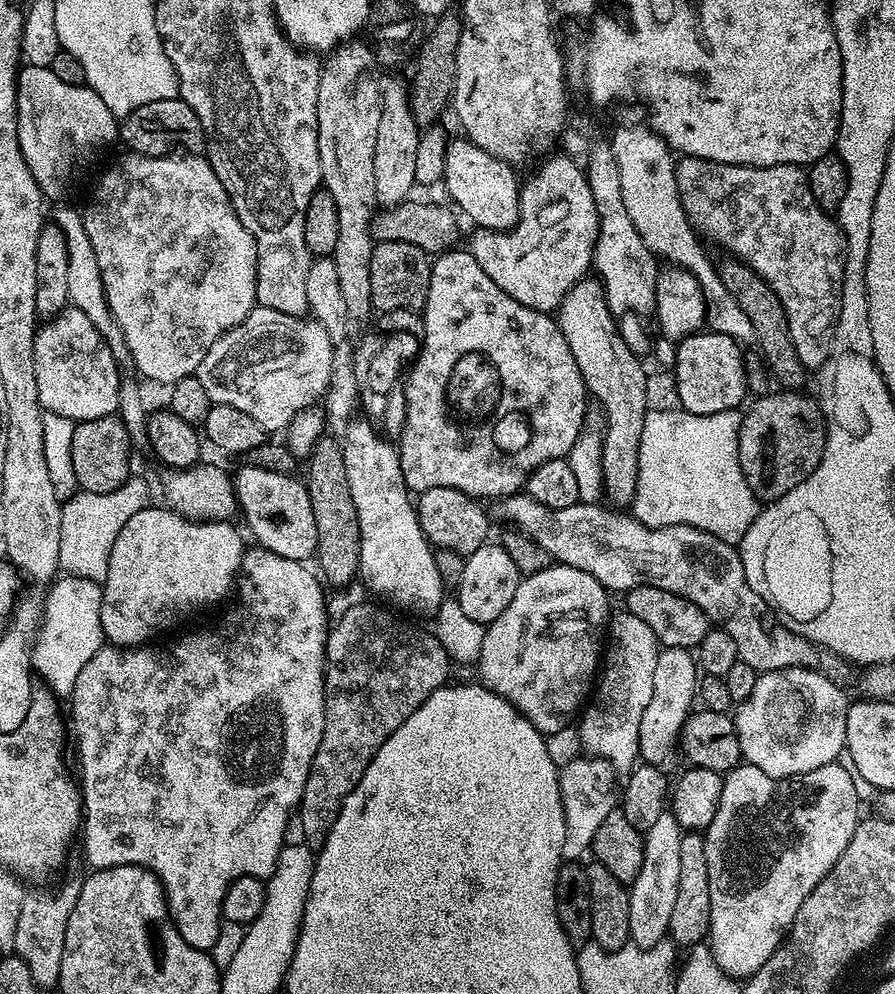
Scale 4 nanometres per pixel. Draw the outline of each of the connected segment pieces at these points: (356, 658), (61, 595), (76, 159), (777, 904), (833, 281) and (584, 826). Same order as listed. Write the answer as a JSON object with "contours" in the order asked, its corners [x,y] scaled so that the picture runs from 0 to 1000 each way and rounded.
{"contours":[[[[399,606],[393,609],[391,614],[387,614],[381,620],[374,621],[373,627],[366,634],[366,645],[362,647],[362,733],[360,734],[360,746],[351,759],[351,767],[346,771],[346,779],[342,783],[342,791],[337,795],[337,803],[333,810],[335,837],[340,840],[337,845],[340,849],[350,855],[356,854],[358,850],[361,849],[362,844],[366,841],[366,836],[371,833],[372,827],[378,823],[382,807],[391,799],[393,792],[402,786],[409,771],[413,771],[413,767],[418,763],[418,759],[427,751],[427,746],[431,746],[431,742],[436,738],[440,738],[440,734],[445,734],[445,730],[449,730],[449,726],[454,726],[454,722],[458,722],[458,718],[463,718],[463,714],[467,714],[467,710],[472,710],[472,706],[476,706],[476,702],[480,702],[480,698],[485,698],[485,694],[496,691],[503,684],[503,680],[501,680],[503,661],[486,639],[482,635],[473,636],[472,633],[464,632],[463,629],[455,628],[451,624],[446,624],[446,622],[451,622],[444,619],[441,615],[435,614],[423,607],[420,608]]],[[[74,577],[66,580],[50,599],[49,619],[36,648],[35,669],[64,701],[79,699],[92,671],[113,652],[107,649],[107,593],[112,590],[113,587],[98,581]]],[[[27,66],[18,74],[18,110],[20,111],[20,147],[25,147],[25,159],[29,159],[29,167],[34,167],[34,175],[38,175],[38,183],[42,183],[45,193],[55,202],[63,201],[76,189],[85,169],[89,169],[106,153],[115,151],[120,145],[130,145],[134,136],[132,119],[105,95],[105,91],[92,84],[78,87],[60,74],[58,67]]],[[[828,767],[809,781],[807,803],[802,807],[798,827],[793,827],[785,842],[789,847],[789,875],[793,877],[793,932],[789,946],[794,953],[796,963],[800,965],[802,972],[812,982],[819,984],[840,982],[872,955],[879,943],[880,935],[885,933],[892,915],[896,915],[896,907],[901,907],[905,895],[909,895],[909,891],[914,891],[914,887],[918,887],[918,883],[923,883],[923,879],[927,879],[932,867],[936,867],[936,863],[941,863],[941,855],[945,855],[945,851],[950,851],[950,843],[954,843],[956,830],[963,824],[961,812],[963,812],[963,806],[955,798],[950,779],[945,779],[935,767],[916,771],[912,775],[905,775],[904,778],[893,778],[874,785],[858,782],[846,771]]],[[[766,157],[754,162],[755,186],[760,192],[760,202],[764,208],[764,214],[769,216],[769,224],[778,230],[783,238],[797,241],[806,245],[810,255],[823,258],[823,260],[836,266],[849,279],[869,296],[869,304],[874,304],[874,312],[878,312],[878,320],[883,328],[883,340],[887,344],[887,352],[901,372],[915,372],[923,364],[927,356],[927,348],[932,344],[932,332],[934,321],[939,315],[939,297],[941,296],[941,280],[943,279],[943,236],[937,225],[926,214],[916,210],[914,203],[909,203],[909,195],[905,195],[903,179],[897,168],[887,165],[870,165],[869,167],[856,167],[855,169],[839,169],[832,165],[808,165],[797,161],[785,161],[779,157]]],[[[645,763],[630,773],[625,774],[626,798],[628,799],[628,815],[632,823],[632,837],[628,847],[627,862],[635,867],[644,867],[651,857],[661,852],[664,839],[668,839],[668,831],[677,824],[691,809],[691,793],[684,790],[685,778],[674,765],[665,763]]]]}

